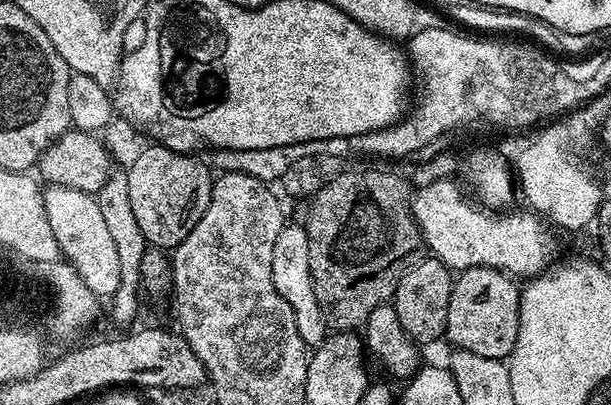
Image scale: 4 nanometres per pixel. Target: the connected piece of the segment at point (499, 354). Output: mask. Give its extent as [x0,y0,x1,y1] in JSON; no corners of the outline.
[445,266,520,359]

